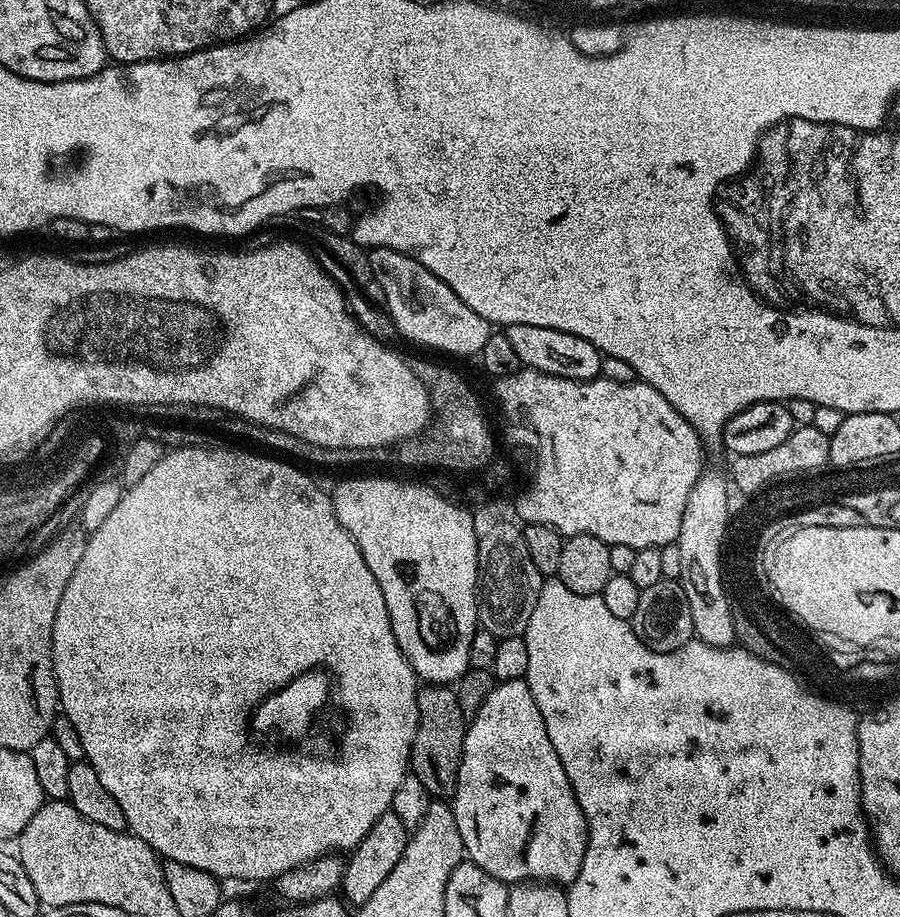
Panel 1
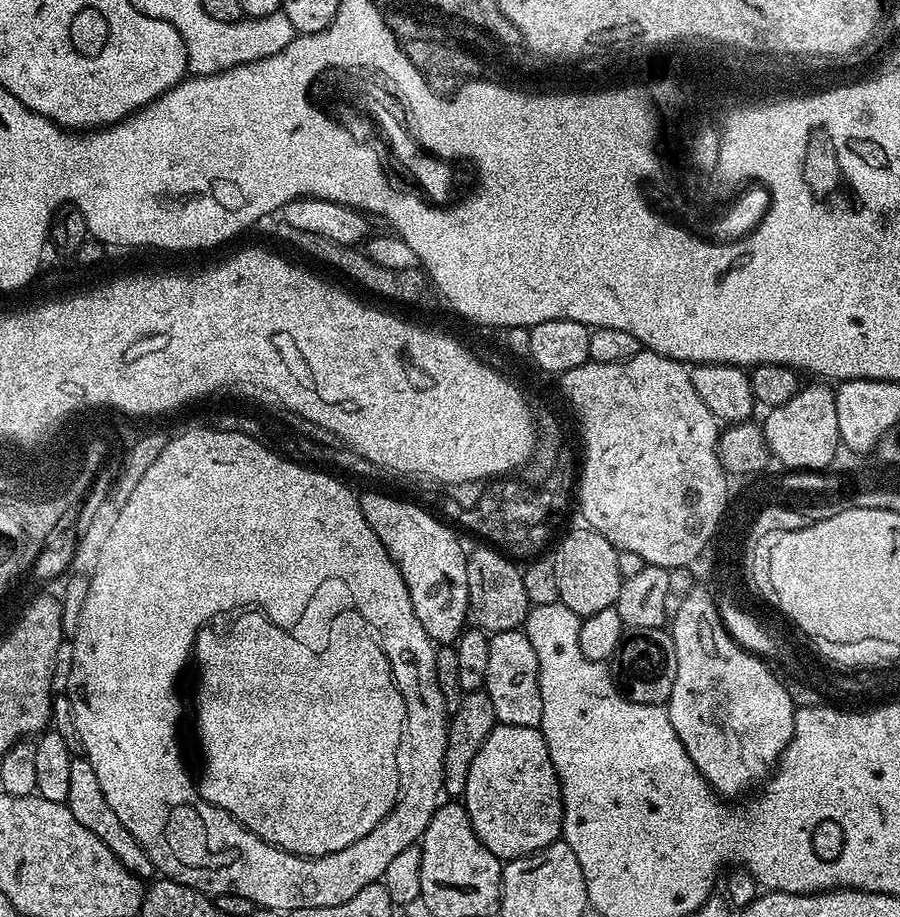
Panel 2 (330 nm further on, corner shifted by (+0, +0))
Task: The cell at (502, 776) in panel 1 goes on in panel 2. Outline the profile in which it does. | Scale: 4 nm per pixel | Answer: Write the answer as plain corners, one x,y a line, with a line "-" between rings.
497,723
470,762
462,803
482,846
502,862
541,852
561,839
564,803
540,729

